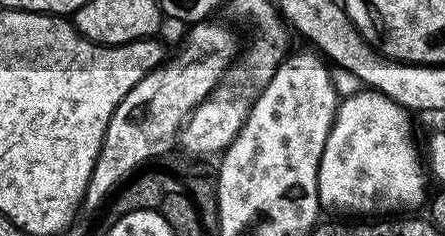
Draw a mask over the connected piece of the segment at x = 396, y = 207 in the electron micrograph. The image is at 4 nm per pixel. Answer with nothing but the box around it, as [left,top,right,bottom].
[317,91,429,215]

